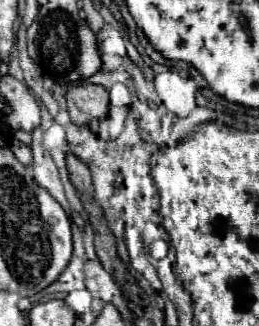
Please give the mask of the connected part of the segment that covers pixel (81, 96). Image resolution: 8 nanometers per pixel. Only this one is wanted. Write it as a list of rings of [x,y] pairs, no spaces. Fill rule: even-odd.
[[[80,83],[66,93],[68,113],[76,125],[88,125],[94,119],[108,115],[108,91],[100,85]]]

